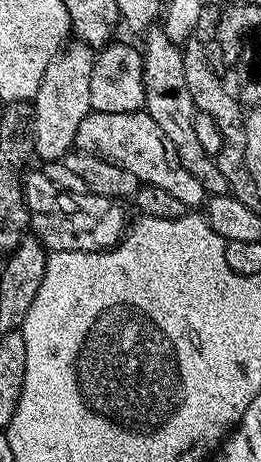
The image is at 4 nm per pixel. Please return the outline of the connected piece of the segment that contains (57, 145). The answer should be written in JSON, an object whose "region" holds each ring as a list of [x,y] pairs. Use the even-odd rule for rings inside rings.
{"region":[[[69,41],[47,65],[47,73],[43,73],[43,81],[31,103],[33,150],[38,160],[61,161],[74,150],[79,121],[83,121],[83,117],[87,117],[91,110],[89,102],[94,58],[94,48],[80,41]]]}

